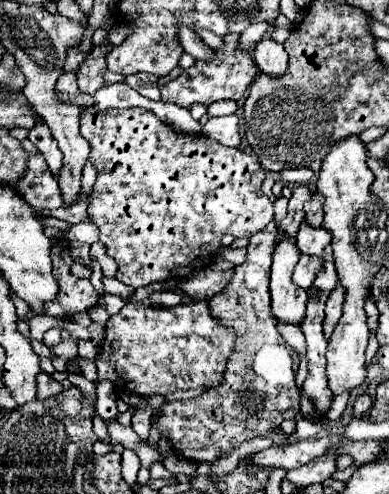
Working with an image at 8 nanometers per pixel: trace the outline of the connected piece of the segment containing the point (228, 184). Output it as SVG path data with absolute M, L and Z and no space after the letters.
M86 106L82 108L80 114L80 132L84 134L84 138L90 142L90 160L92 164L98 168L98 178L96 184L92 188L90 194L90 206L88 206L88 218L98 226L100 230L100 242L106 246L108 256L112 256L118 264L118 272L116 278L126 284L132 286L134 290L150 286L154 282L164 282L164 280L182 280L188 278L190 274L194 274L200 268L206 268L212 264L216 250L222 246L222 236L232 234L234 238L250 238L252 234L260 232L272 218L274 218L274 206L268 200L266 194L262 194L260 186L266 178L264 168L260 166L256 156L250 156L246 152L242 152L240 148L226 148L226 146L218 146L218 142L212 142L208 136L202 134L182 134L176 132L174 128L170 128L168 124L160 122L160 118L144 108L128 108L128 110L96 110L94 106Z

